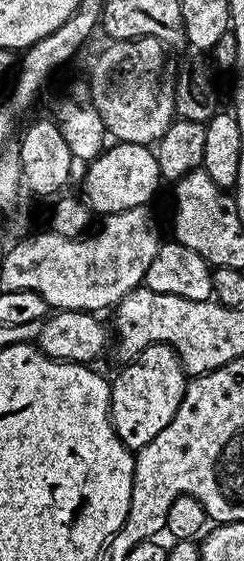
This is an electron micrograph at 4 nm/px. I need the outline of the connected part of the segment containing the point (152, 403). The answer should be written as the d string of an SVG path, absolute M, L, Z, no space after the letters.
M166 344L148 346L123 368L126 369L118 377L113 377L110 386L110 425L114 427L114 433L118 435L123 446L137 450L148 442L152 442L152 438L156 438L156 434L160 434L160 430L164 430L168 422L172 422L182 401L182 395L186 393L188 377L183 369L182 361Z

